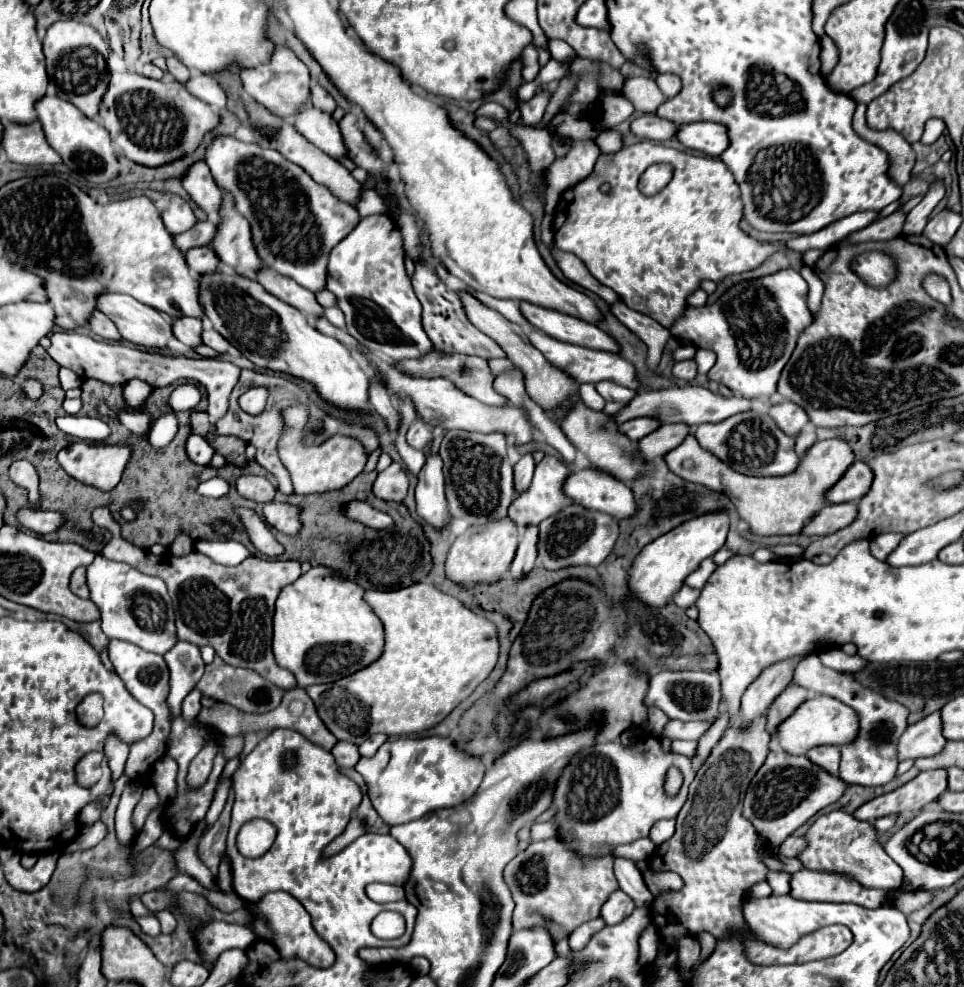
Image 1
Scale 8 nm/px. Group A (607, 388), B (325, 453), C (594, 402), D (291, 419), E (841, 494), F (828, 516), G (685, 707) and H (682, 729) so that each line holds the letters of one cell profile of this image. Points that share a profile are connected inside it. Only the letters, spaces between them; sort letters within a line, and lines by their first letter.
A
B D
C
E
F
G
H

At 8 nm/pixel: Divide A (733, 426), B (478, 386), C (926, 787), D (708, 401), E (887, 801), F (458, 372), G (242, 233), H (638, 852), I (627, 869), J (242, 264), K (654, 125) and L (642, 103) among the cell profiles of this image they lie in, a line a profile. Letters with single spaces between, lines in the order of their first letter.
A
B F
C E
D
G J
H
I
K
L

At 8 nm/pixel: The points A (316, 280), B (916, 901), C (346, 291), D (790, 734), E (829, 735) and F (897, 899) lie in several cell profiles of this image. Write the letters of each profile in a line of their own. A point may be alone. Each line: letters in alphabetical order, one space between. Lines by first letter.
A
B F
C
D E

